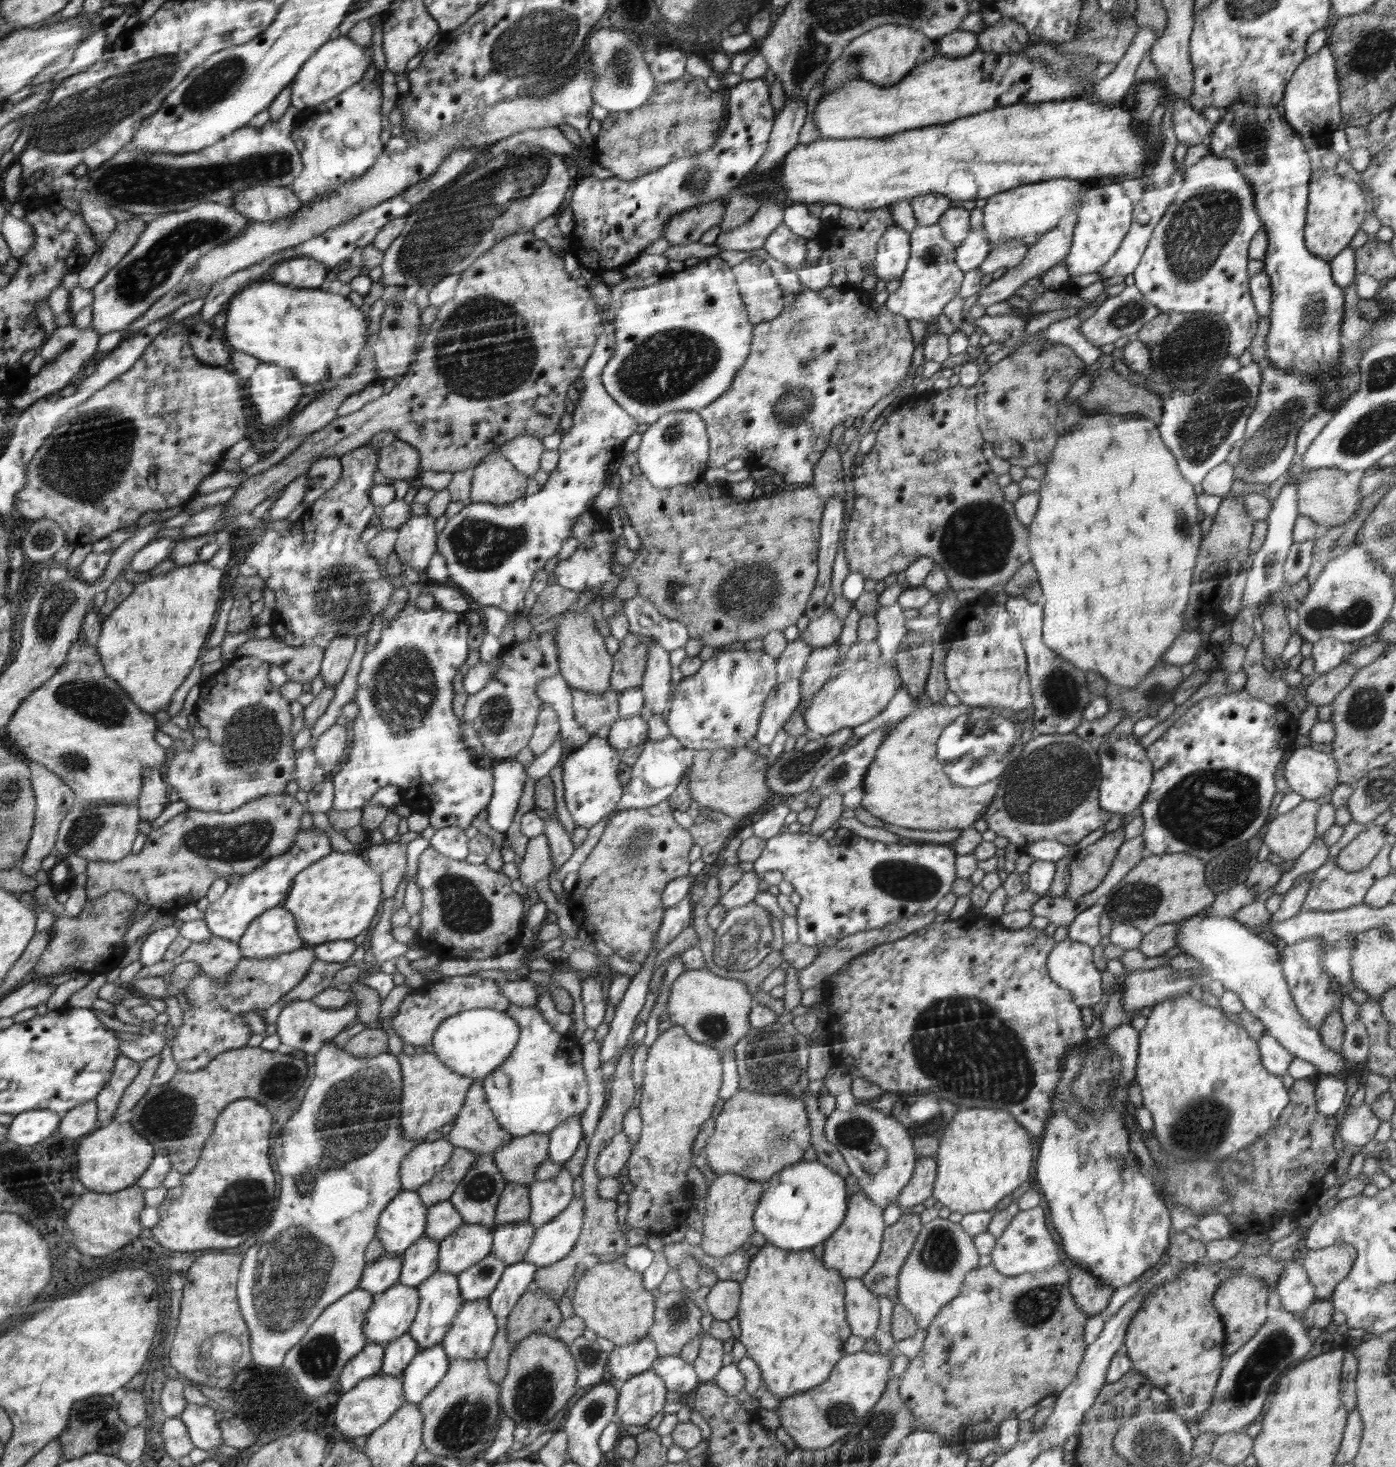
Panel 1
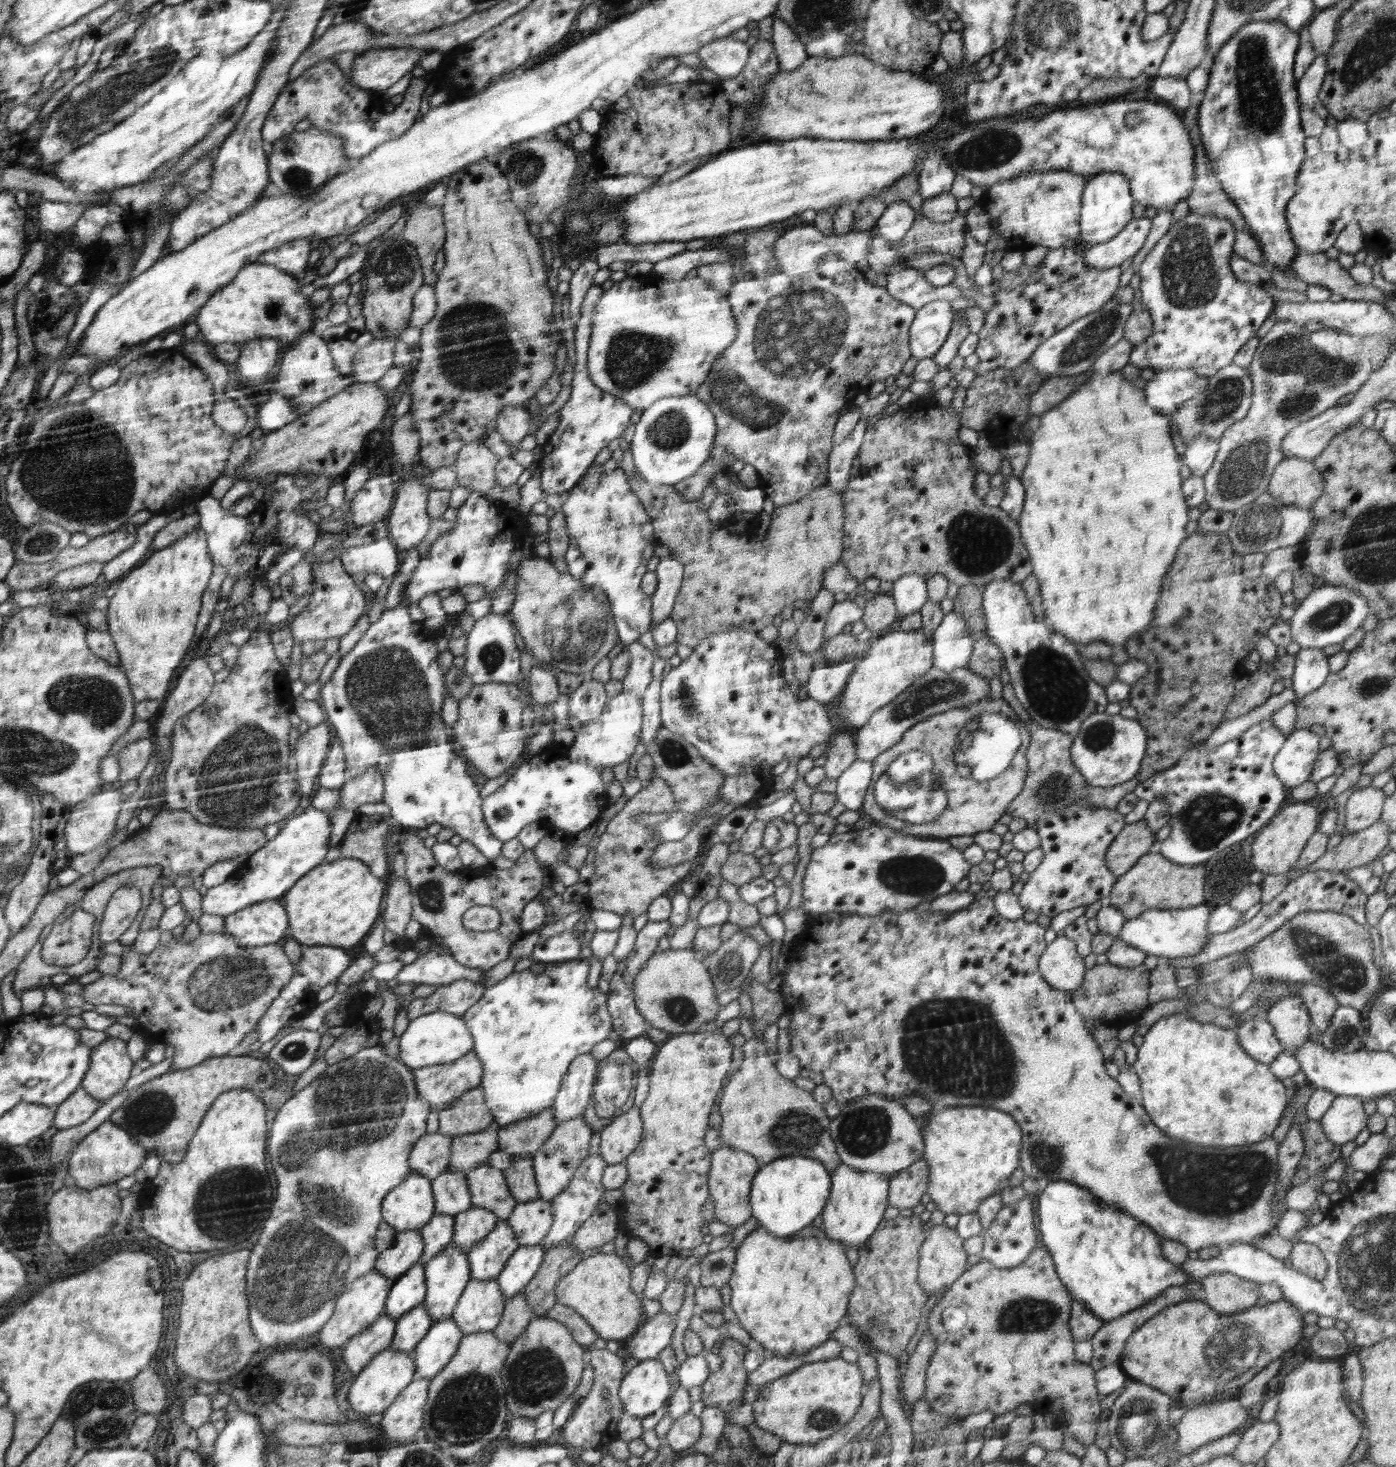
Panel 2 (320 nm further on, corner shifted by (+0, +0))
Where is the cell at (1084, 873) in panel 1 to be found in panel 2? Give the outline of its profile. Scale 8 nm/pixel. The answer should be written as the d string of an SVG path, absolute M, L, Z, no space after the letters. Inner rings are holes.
M1142 819L1124 826L1107 848L1105 861L1115 877L1122 876L1136 864L1139 858L1151 852L1155 833Z

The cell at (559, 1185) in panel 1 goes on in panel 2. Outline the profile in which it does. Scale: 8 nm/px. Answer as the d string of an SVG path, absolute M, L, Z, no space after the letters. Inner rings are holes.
M582 1114L558 1123L555 1133L548 1138L547 1143L538 1152L532 1154L535 1179L541 1199L551 1202L555 1196L558 1196L570 1184L576 1167L582 1164L582 1160L588 1156L588 1142L590 1142L592 1130L587 1124Z

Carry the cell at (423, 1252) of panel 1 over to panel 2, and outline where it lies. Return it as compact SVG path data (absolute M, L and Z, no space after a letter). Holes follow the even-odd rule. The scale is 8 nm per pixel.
M436 1213L422 1229L418 1230L425 1242L423 1256L419 1263L424 1266L435 1254L438 1254L450 1242L453 1242L455 1218L450 1215Z

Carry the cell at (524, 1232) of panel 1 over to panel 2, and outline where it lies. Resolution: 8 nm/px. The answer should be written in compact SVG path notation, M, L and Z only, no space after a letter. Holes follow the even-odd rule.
M538 1197L535 1201L521 1202L506 1219L514 1230L519 1246L536 1246L547 1236L553 1225L551 1202Z

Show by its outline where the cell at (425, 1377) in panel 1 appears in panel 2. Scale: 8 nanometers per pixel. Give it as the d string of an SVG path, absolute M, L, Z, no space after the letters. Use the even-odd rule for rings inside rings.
M451 1316L434 1322L412 1351L417 1368L414 1380L434 1378L458 1352L463 1337L463 1331Z

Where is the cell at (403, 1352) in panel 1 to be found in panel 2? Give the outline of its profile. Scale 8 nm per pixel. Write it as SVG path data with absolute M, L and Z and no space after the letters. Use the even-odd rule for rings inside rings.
M424 1304L418 1305L398 1320L395 1338L390 1348L412 1354L415 1346L424 1338L433 1323L434 1320L428 1314Z

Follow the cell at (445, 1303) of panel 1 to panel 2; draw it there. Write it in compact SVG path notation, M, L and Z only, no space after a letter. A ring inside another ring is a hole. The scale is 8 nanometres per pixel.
M450 1242L425 1266L427 1294L422 1304L436 1322L455 1312L464 1287L471 1282L468 1255Z

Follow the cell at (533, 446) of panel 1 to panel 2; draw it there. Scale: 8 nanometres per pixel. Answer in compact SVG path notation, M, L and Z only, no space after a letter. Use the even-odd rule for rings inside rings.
M504 407L498 416L496 430L502 438L517 447L517 444L529 434L530 413L524 407Z

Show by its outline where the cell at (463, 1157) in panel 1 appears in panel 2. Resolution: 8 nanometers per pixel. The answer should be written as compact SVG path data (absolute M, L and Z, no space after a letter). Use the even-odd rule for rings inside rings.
M494 1120L486 1130L476 1132L474 1134L466 1134L455 1138L455 1143L452 1149L451 1171L459 1172L467 1175L471 1170L479 1168L490 1160L492 1153L499 1148L498 1132L499 1124Z

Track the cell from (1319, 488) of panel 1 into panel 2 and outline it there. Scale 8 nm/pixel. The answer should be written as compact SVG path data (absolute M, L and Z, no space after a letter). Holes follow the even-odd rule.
M1290 457L1276 465L1267 493L1284 506L1310 509L1311 504L1324 493L1325 483L1311 460Z

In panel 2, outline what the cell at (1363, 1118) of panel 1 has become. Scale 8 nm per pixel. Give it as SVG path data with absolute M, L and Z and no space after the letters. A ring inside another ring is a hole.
M1337 1095L1319 1120L1324 1135L1339 1145L1356 1139L1368 1126L1369 1116L1364 1112L1363 1101L1356 1096Z

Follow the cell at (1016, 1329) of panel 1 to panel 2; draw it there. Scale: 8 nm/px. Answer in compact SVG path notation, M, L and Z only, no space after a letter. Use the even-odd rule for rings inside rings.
M1036 1247L1031 1256L1021 1266L1016 1266L1016 1268L1000 1269L994 1266L994 1263L982 1259L975 1266L972 1266L972 1270L968 1270L968 1274L964 1274L964 1278L960 1278L960 1282L956 1282L956 1286L949 1285L946 1287L939 1302L930 1310L927 1320L928 1328L937 1340L937 1348L927 1369L926 1392L923 1394L923 1397L932 1406L932 1409L940 1414L961 1418L984 1411L992 1411L995 1416L999 1416L1008 1414L1012 1410L1020 1410L1020 1406L1028 1406L1028 1404L1037 1410L1044 1406L1059 1406L1058 1419L1065 1421L1058 1421L1055 1425L1063 1432L1064 1436L1076 1436L1088 1448L1096 1441L1098 1420L1102 1417L1100 1408L1101 1397L1098 1393L1098 1383L1095 1379L1097 1375L1096 1370L1089 1363L1080 1362L1075 1357L1076 1342L1070 1327L1072 1304L1074 1304L1074 1300L1071 1298L1070 1291L1063 1285L1063 1281L1060 1280L1058 1272L1055 1270L1054 1259L1051 1257L1047 1247Z

